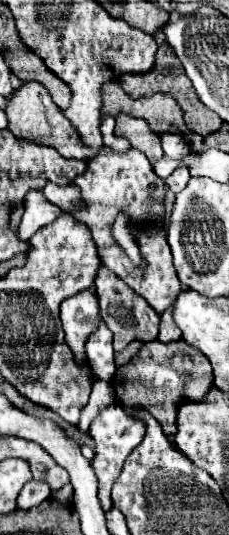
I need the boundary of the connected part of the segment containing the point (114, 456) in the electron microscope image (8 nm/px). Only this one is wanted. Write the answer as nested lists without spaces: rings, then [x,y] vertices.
[[[111,404],[111,406],[107,406],[99,414],[99,418],[93,420],[93,424],[89,428],[89,434],[95,440],[95,460],[93,460],[93,468],[95,468],[95,474],[99,478],[99,500],[101,500],[103,510],[109,512],[113,508],[113,504],[111,504],[111,488],[113,488],[115,480],[121,474],[121,468],[123,468],[125,458],[143,440],[143,436],[145,436],[145,424],[139,422],[137,418],[131,418],[119,404]]]

